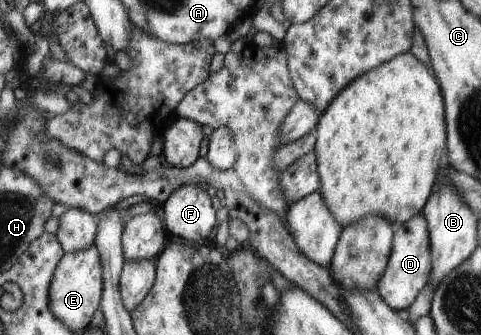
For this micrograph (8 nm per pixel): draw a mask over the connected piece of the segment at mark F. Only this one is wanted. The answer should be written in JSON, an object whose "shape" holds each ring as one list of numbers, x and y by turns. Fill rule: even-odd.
{"shape":[[199,184,179,187,160,207,169,236,178,235,188,242,202,242,216,227,216,209,210,203,210,195,200,189]]}

